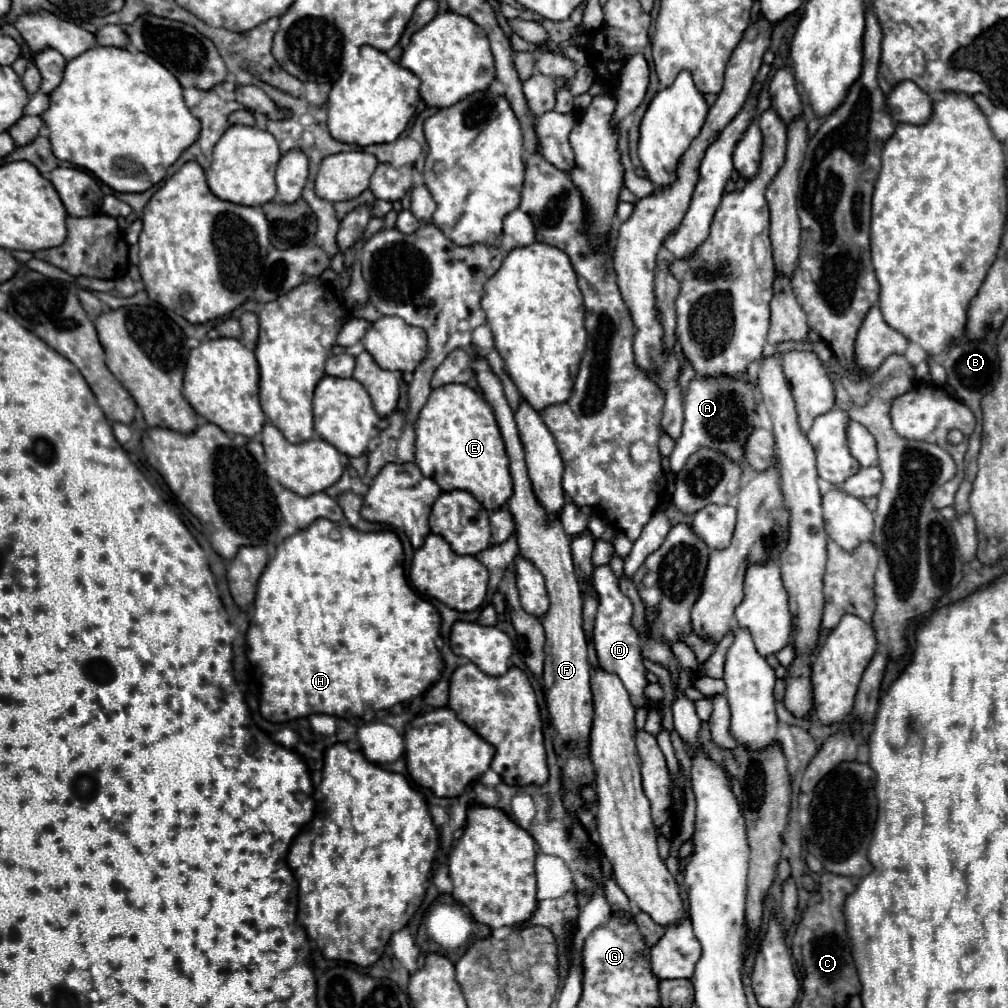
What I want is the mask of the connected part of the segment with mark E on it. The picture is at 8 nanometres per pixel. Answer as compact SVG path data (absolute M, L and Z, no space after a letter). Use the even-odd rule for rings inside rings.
M446 384L432 390L414 430L416 464L444 492L466 490L488 512L500 510L510 500L514 490L504 442L492 408L478 392L464 384Z

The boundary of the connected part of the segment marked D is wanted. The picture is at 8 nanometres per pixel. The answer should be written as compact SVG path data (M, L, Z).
M596 566L592 572L592 582L598 594L598 614L596 614L596 624L594 624L594 644L598 652L598 662L604 670L616 672L620 680L624 682L626 690L630 692L632 704L636 708L646 706L648 700L644 698L644 686L648 684L646 680L646 668L642 664L642 654L640 654L640 638L638 632L632 628L632 604L630 600L620 592L618 580L612 574L610 566Z

